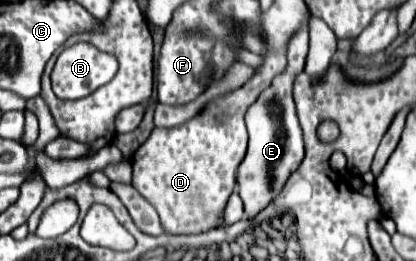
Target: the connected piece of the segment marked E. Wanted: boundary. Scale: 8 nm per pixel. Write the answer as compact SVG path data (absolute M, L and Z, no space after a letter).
M305 23L305 27L289 43L285 71L273 79L269 89L265 89L245 113L245 123L249 131L249 149L245 159L239 165L237 183L239 183L239 195L245 203L245 213L249 219L253 219L259 211L263 211L281 193L287 179L301 165L305 157L303 135L295 115L295 103L293 103L293 81L305 69L307 41L309 41L307 31L309 27Z

